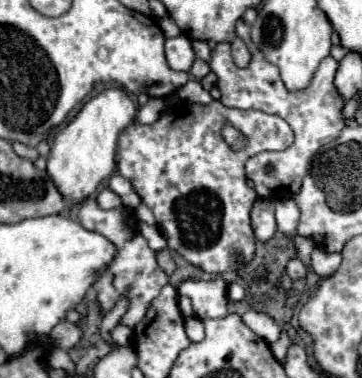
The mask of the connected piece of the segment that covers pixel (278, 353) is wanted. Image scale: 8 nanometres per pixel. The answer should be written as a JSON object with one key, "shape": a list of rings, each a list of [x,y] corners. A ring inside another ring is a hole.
{"shape":[[[284,329],[282,335],[280,335],[280,339],[278,339],[276,343],[272,343],[270,349],[272,349],[274,357],[280,361],[280,359],[286,355],[286,349],[288,349],[288,347],[290,347],[290,337],[288,337],[288,333],[286,333],[286,329]]]}

